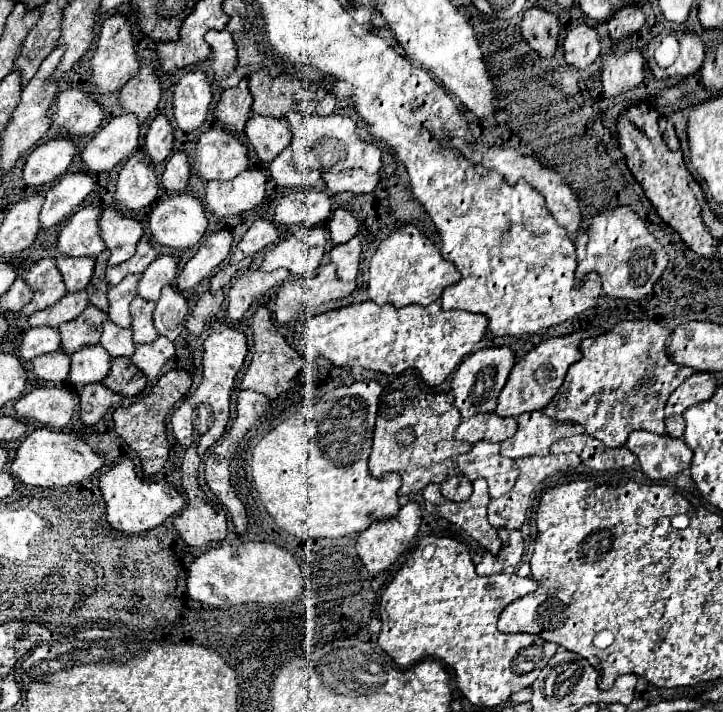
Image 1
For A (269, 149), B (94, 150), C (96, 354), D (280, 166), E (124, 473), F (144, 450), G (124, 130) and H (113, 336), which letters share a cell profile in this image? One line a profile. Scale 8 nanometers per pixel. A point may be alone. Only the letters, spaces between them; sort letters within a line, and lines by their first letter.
A
B G
C
D
E
F
H

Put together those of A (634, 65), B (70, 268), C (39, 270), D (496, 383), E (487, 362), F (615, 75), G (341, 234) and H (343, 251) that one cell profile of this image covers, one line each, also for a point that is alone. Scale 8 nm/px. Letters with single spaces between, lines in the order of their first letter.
A F
B
C
D E
G
H

